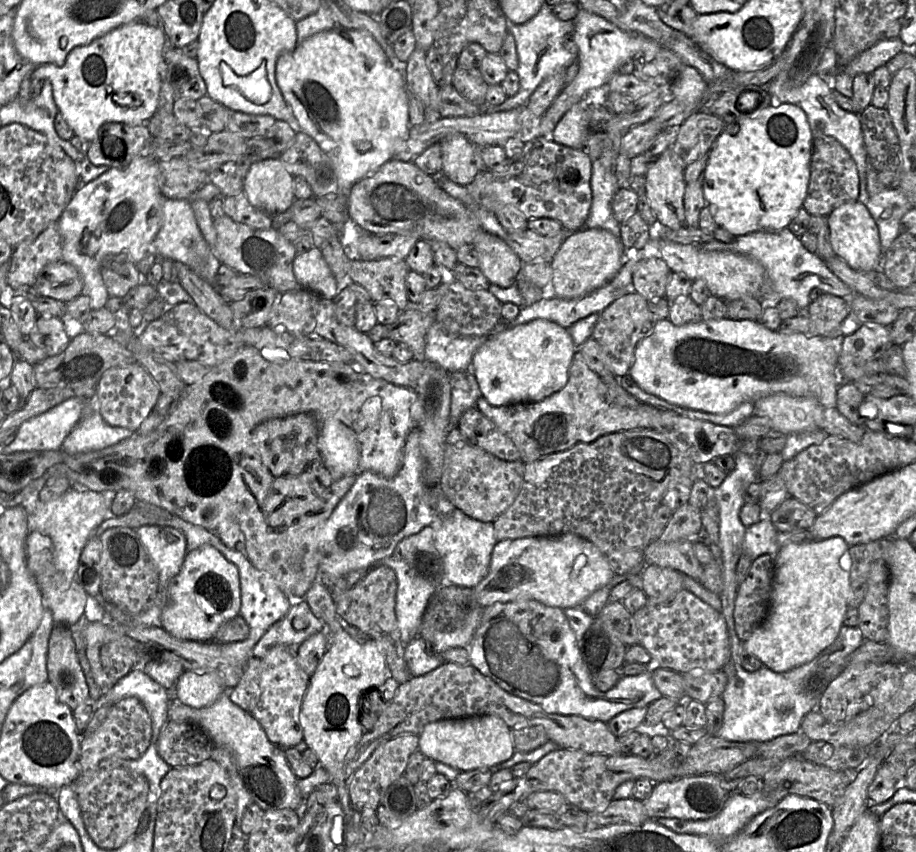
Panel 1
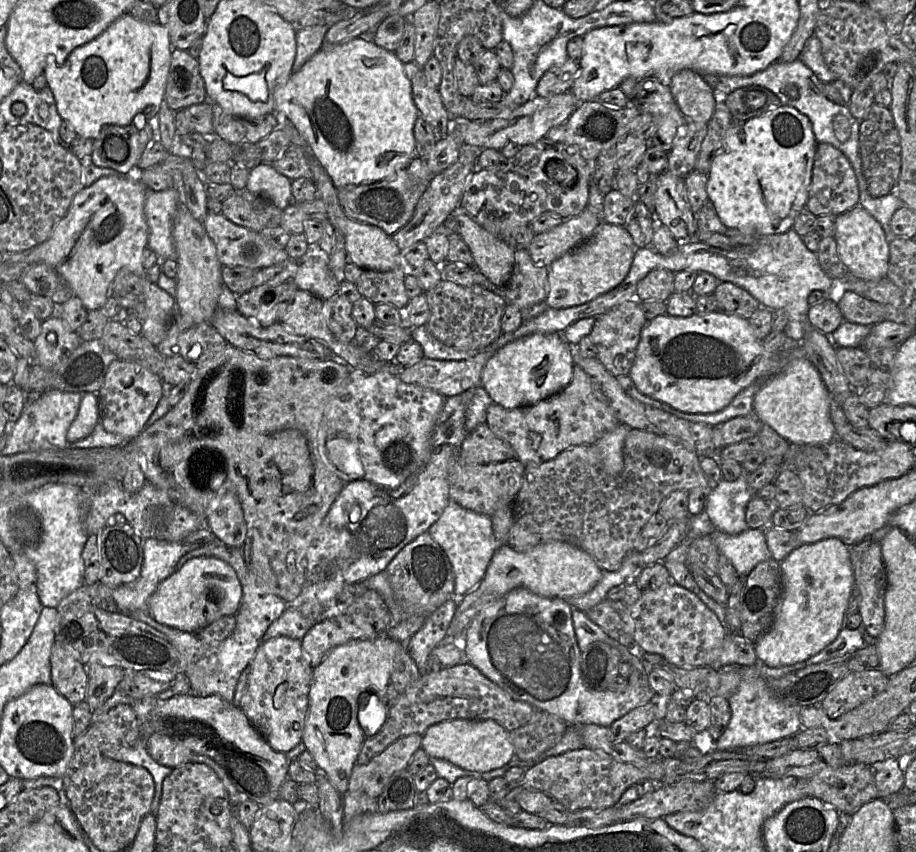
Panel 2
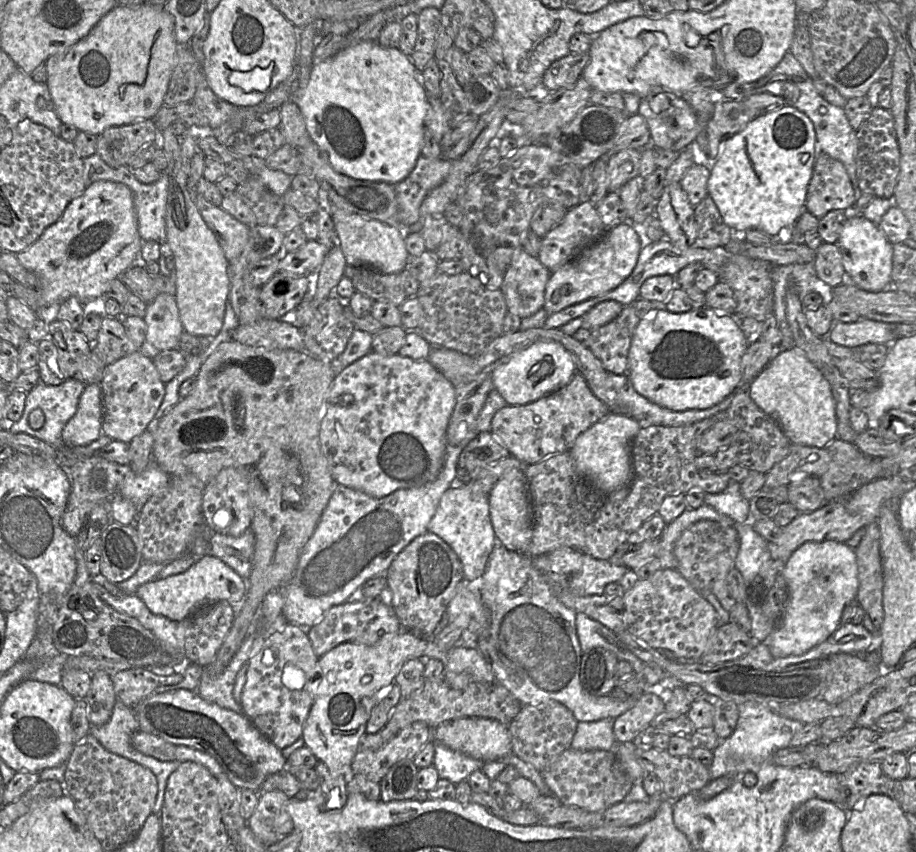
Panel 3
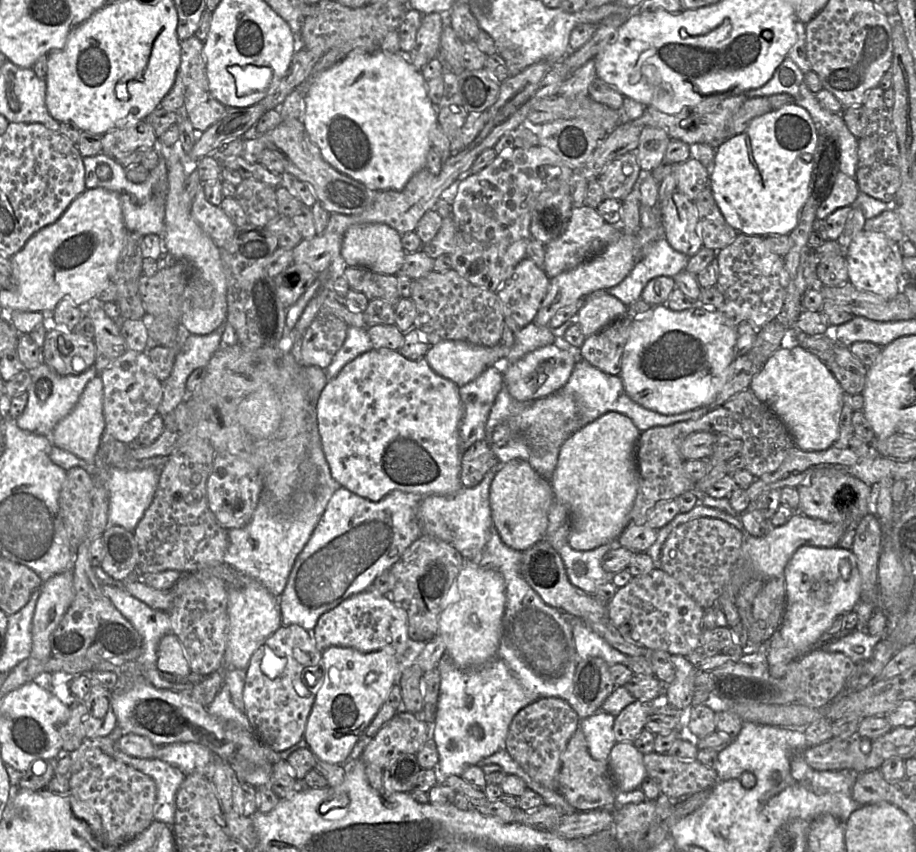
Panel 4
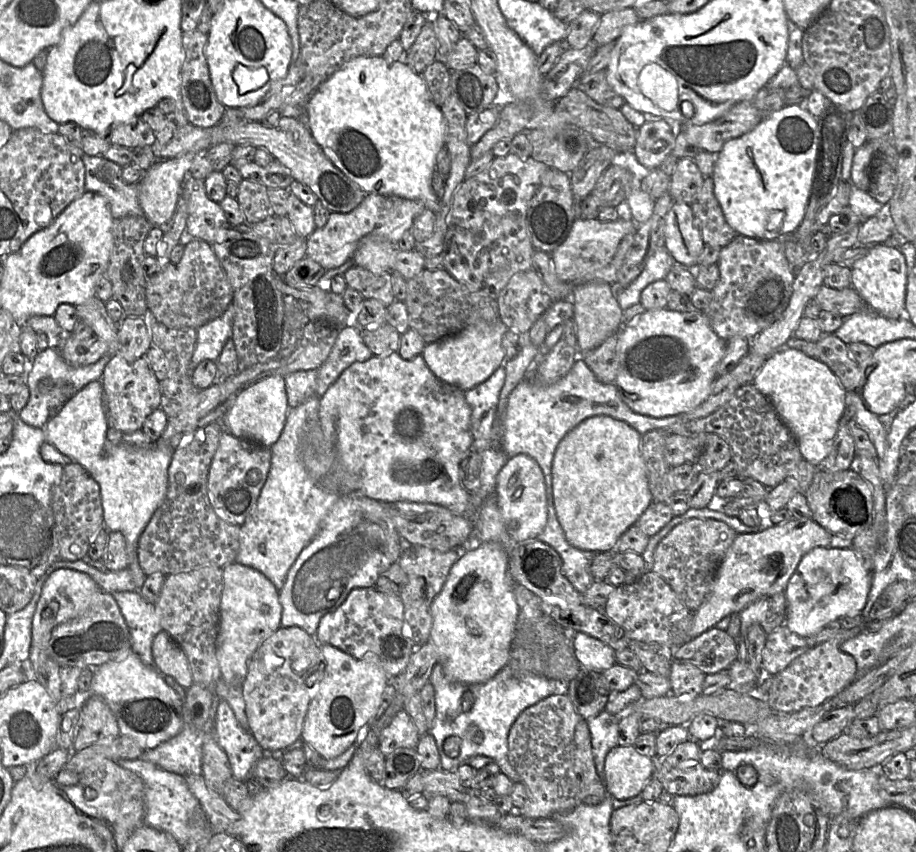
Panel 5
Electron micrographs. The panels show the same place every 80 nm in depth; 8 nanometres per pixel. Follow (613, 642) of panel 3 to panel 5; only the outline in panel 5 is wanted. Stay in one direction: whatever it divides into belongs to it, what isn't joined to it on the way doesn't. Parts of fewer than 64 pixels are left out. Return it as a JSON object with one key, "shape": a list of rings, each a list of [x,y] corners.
{"shape":[[[575,633],[573,647],[581,668],[603,672],[616,664],[615,651],[585,633]]]}

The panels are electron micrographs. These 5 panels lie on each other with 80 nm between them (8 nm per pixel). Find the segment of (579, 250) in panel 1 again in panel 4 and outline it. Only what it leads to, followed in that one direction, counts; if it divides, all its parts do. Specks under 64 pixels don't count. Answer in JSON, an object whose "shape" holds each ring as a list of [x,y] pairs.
{"shape":[[[622,233],[616,242],[609,245],[599,255],[585,261],[574,269],[551,278],[547,294],[533,322],[538,326],[548,326],[551,318],[560,308],[572,304],[593,292],[607,290],[619,284],[629,275],[637,262],[635,257],[635,239],[636,234]]]}

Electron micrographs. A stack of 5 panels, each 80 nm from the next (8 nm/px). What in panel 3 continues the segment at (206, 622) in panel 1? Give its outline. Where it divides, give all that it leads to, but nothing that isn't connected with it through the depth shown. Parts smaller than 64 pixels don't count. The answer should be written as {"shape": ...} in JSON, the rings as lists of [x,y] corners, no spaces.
{"shape":[[[206,555],[183,573],[167,578],[155,578],[141,585],[135,595],[152,613],[180,622],[201,607],[221,600],[235,606],[240,604],[248,591],[246,580],[221,559]]]}

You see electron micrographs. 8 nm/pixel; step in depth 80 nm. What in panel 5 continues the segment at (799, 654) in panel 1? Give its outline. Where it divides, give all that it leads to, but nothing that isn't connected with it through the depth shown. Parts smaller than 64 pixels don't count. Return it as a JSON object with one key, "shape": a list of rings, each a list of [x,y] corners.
{"shape":[[[814,548],[800,560],[785,588],[785,626],[794,634],[807,638],[827,624],[845,616],[861,615],[871,587],[871,571],[867,570],[858,554],[852,549]]]}

